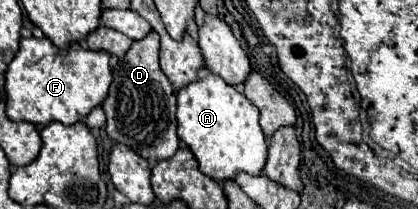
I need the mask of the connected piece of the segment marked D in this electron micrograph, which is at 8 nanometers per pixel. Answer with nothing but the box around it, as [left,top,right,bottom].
[102,32,180,166]

